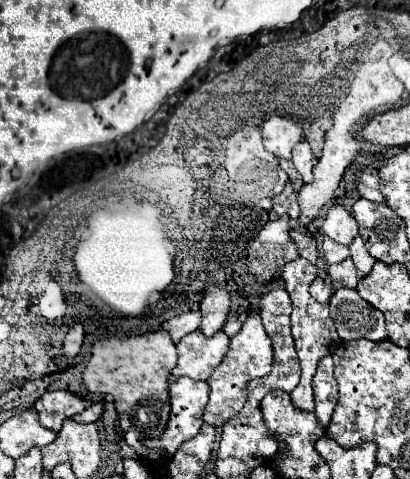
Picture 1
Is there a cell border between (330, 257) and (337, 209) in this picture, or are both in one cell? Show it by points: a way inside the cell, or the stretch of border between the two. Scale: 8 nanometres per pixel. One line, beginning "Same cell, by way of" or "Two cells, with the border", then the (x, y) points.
Two cells, with the border (322, 235), (329, 236), (331, 239), (334, 239), (337, 243), (342, 243), (343, 245), (350, 246)

